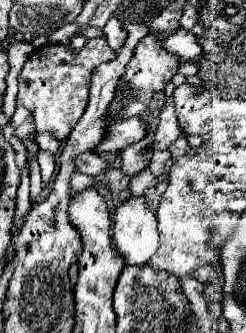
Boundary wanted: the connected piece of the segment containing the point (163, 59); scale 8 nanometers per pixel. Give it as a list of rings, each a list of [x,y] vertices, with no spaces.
[[[148,33],[144,39],[140,39],[140,43],[134,49],[132,59],[126,65],[126,73],[120,77],[120,83],[116,87],[116,97],[108,109],[108,117],[110,119],[130,119],[146,111],[154,91],[164,91],[166,83],[176,75],[178,63],[180,63],[178,57],[170,55],[170,51],[162,47],[162,41],[154,33]]]

